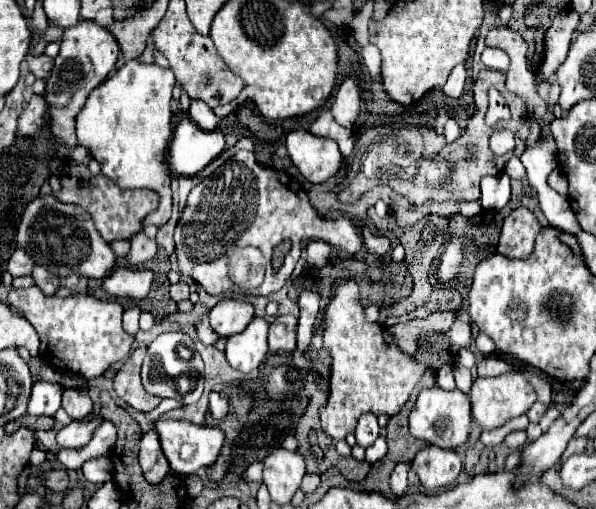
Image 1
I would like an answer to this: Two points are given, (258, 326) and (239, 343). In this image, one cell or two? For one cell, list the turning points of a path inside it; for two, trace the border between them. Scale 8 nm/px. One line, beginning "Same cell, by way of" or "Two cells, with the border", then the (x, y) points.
Same cell, by way of (249, 336)

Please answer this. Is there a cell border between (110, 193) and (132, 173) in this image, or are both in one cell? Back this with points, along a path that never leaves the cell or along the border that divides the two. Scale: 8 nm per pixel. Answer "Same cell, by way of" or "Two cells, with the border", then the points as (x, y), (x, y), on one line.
Two cells, with the border (101, 173), (110, 178), (120, 188), (130, 190), (148, 189), (155, 193), (158, 197), (158, 203), (155, 210), (151, 211), (143, 219), (143, 227)

